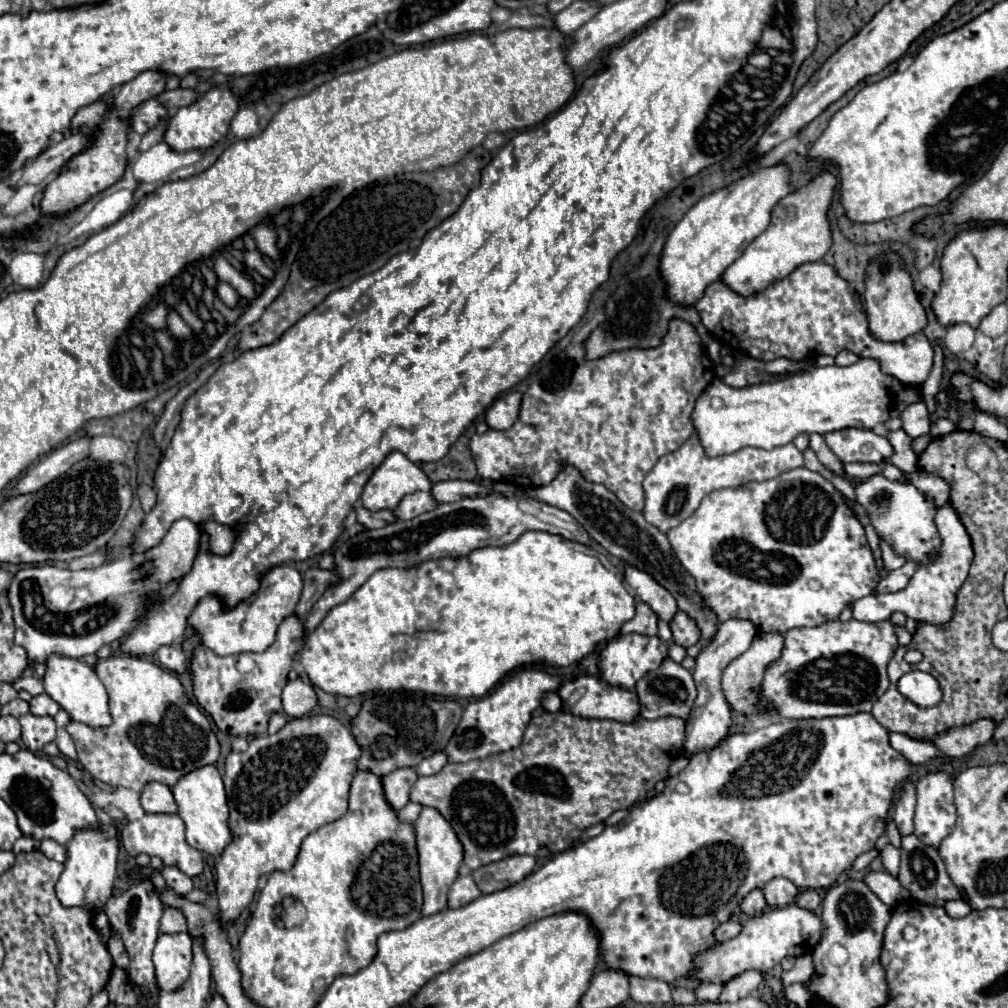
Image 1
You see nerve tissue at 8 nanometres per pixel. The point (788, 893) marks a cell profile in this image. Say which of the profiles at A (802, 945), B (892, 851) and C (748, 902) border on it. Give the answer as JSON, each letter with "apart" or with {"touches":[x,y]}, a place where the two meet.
{"A":{"touches":[782,906]},"B":"apart","C":{"touches":[764,898]}}

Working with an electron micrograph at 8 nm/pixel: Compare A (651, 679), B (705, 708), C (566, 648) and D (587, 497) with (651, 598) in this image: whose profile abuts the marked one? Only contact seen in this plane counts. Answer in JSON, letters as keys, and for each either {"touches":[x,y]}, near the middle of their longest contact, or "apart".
{"A":"apart","B":"apart","C":{"touches":[627,585]},"D":{"touches":[656,581]}}

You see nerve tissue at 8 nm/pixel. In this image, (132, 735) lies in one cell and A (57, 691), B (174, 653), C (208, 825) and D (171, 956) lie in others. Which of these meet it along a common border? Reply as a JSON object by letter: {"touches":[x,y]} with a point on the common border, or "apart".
{"A":{"touches":[107,703]},"B":{"touches":[166,668]},"C":{"touches":[190,771]},"D":"apart"}

